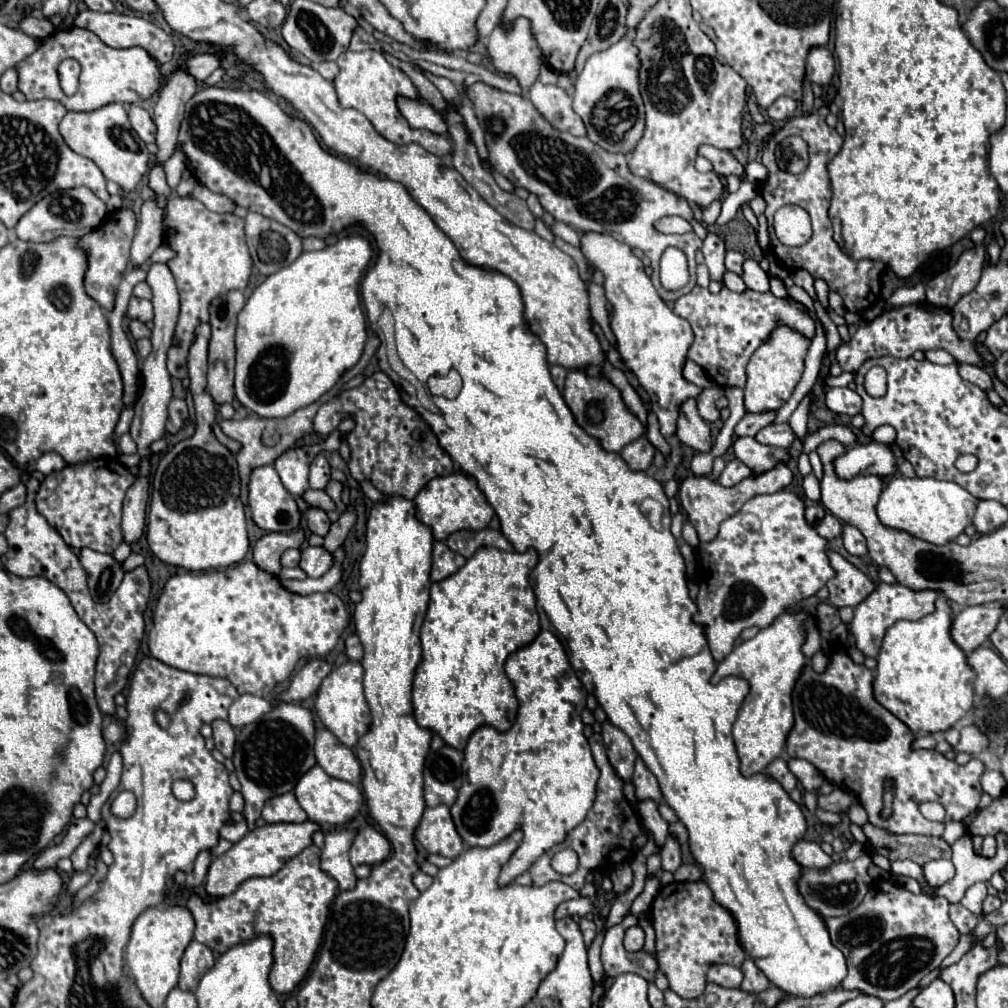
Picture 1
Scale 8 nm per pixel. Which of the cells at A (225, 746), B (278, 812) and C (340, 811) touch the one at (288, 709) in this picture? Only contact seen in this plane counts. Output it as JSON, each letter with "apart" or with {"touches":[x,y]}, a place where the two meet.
{"A":{"touches":[235,743]},"B":{"touches":[271,798]},"C":{"touches":[301,776]}}

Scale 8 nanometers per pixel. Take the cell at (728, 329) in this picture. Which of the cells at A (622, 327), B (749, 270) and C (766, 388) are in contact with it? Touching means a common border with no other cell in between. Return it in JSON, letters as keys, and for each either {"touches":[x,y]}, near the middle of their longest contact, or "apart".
{"A":{"touches":[690,326]},"B":{"touches":[757,290]},"C":{"touches":[766,339]}}

